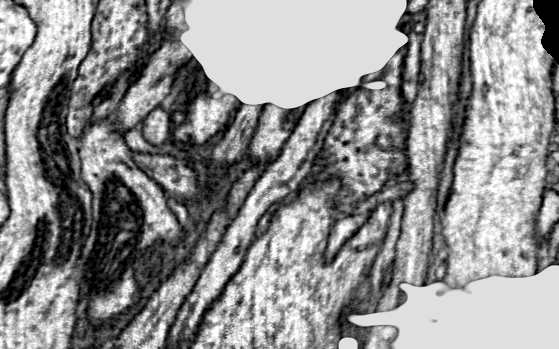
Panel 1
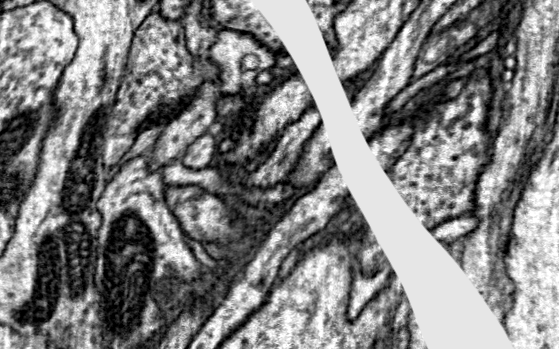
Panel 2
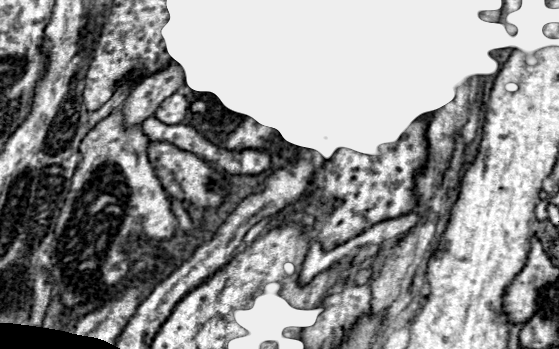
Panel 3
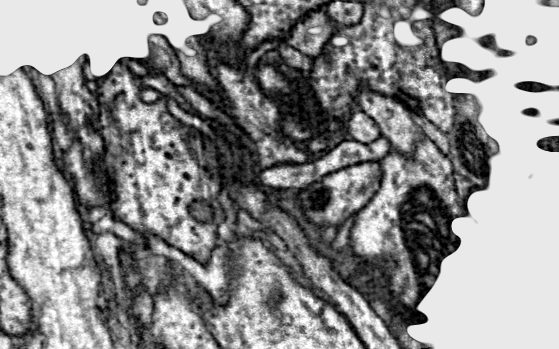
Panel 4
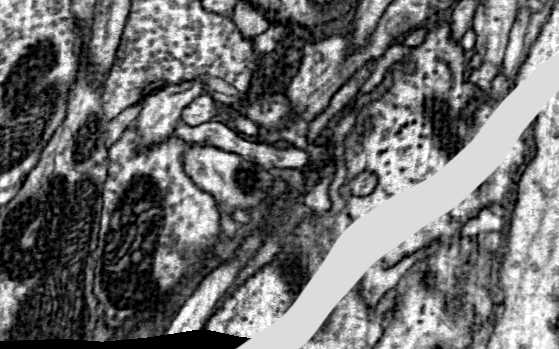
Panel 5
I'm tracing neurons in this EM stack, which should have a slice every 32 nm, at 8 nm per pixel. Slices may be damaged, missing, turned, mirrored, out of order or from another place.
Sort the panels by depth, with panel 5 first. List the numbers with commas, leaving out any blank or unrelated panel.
5, 4, 3, 2, 1

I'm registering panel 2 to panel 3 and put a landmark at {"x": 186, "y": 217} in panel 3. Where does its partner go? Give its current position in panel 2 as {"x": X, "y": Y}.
{"x": 212, "y": 259}

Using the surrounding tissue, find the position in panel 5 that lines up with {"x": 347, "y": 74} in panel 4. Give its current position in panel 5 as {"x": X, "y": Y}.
{"x": 215, "y": 61}

